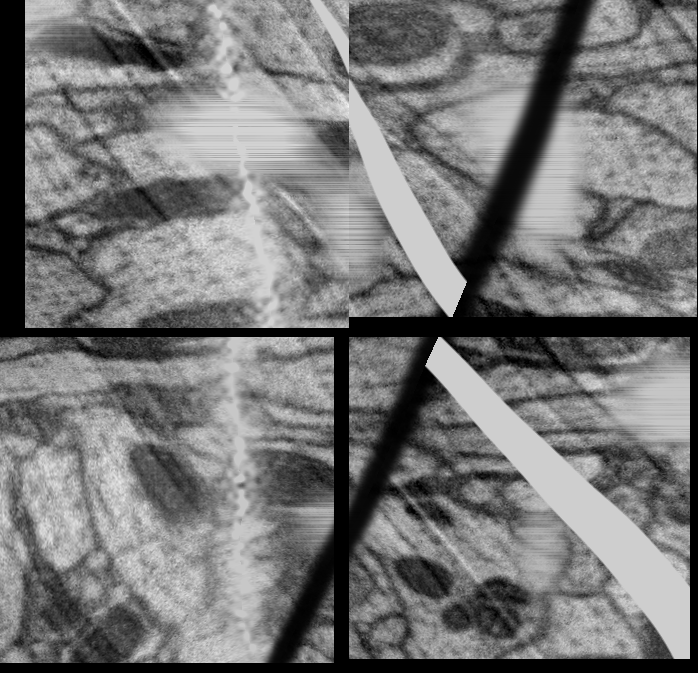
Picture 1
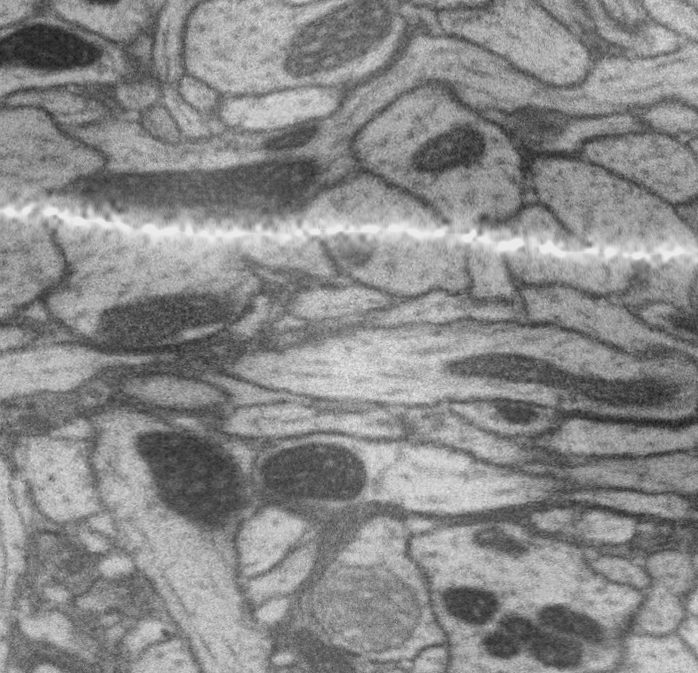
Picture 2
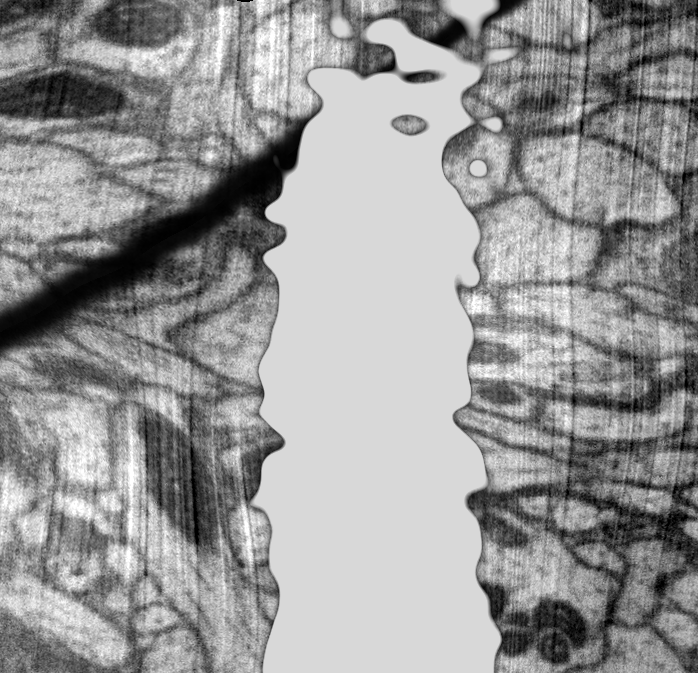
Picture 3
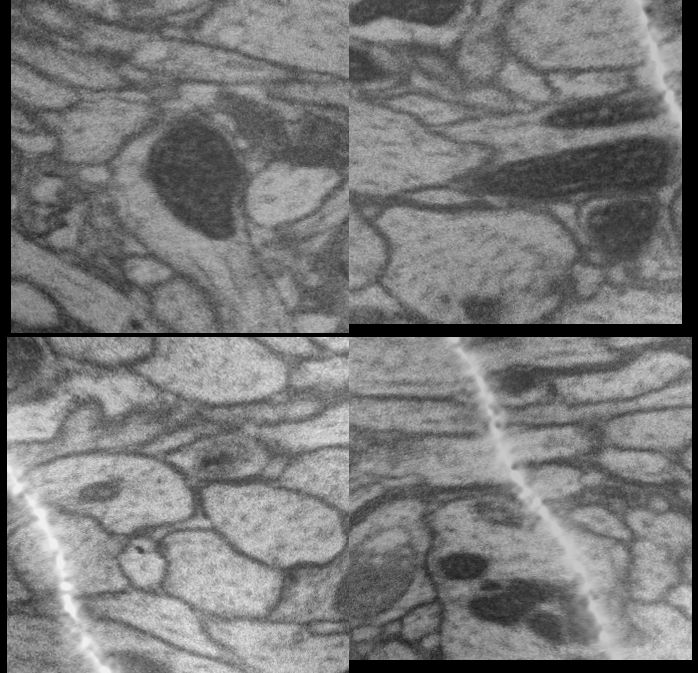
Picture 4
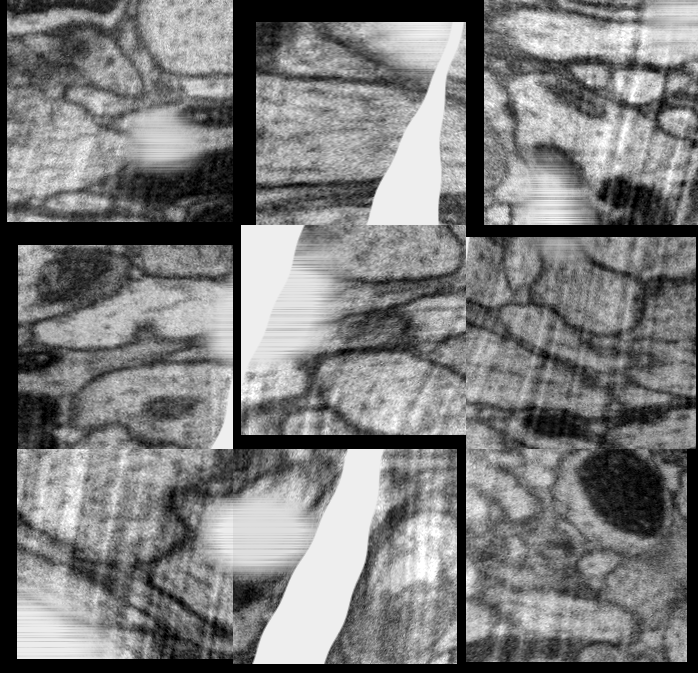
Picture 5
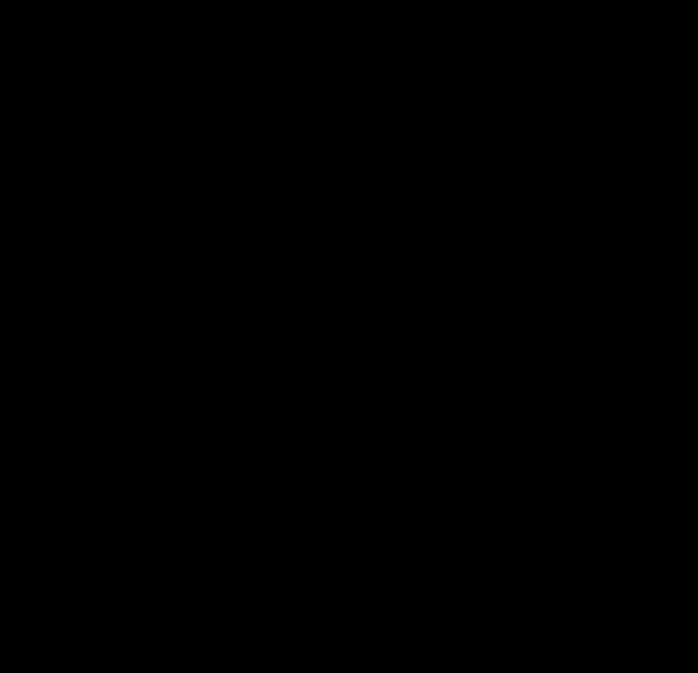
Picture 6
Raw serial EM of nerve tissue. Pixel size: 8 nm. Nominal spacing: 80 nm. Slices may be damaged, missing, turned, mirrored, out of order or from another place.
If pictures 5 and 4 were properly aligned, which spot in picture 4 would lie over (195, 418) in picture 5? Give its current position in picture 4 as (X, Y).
(108, 502)

